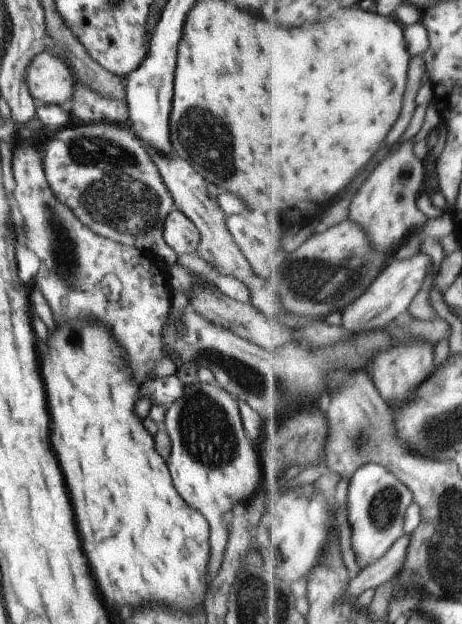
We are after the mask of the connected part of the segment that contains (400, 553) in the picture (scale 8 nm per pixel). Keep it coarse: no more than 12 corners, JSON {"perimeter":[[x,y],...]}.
{"perimeter":[[412,534],[396,542],[375,566],[362,568],[348,595],[397,579],[405,567]]}

